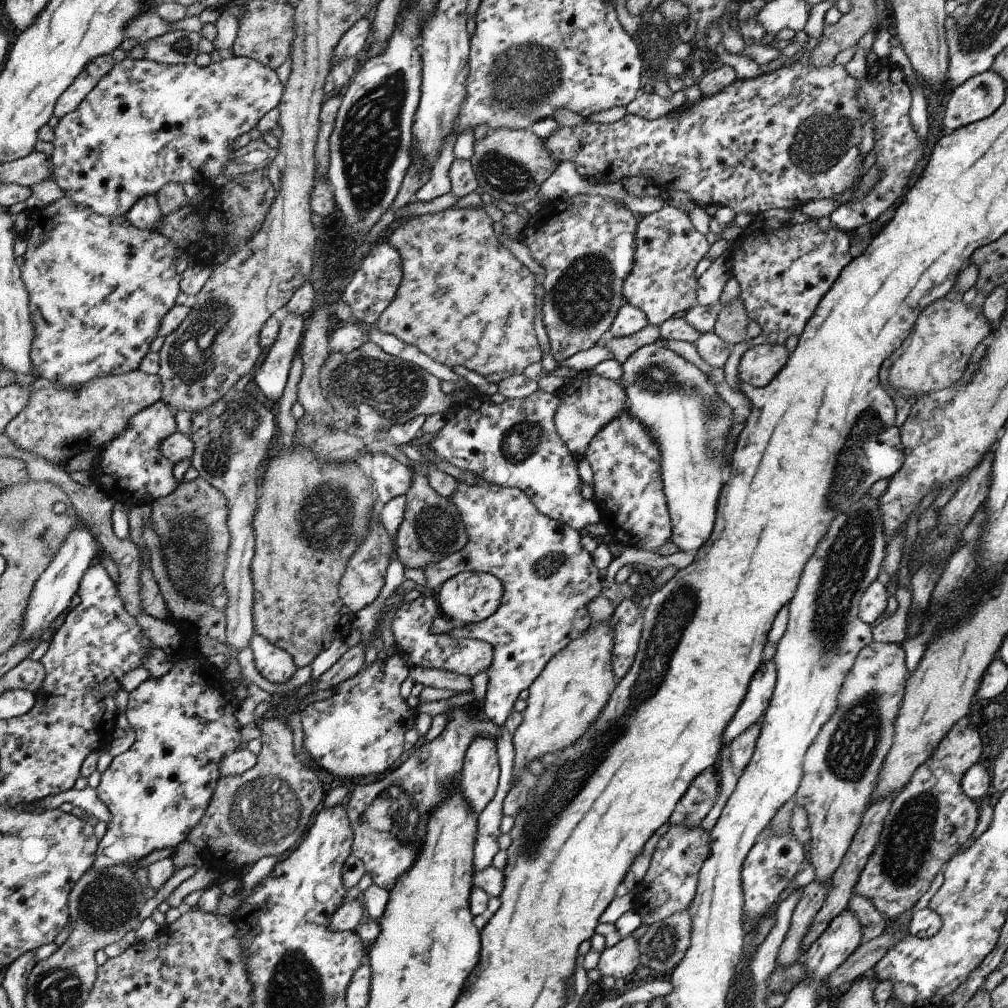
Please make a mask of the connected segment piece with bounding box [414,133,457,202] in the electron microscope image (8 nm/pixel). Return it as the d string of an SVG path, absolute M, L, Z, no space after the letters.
M452 133L446 136L444 146L440 150L437 160L432 164L432 176L430 180L420 187L420 190L414 194L414 201L430 202L438 196L443 196L451 191L451 180L449 177L449 170L452 163L456 160L454 158L454 143L456 142L457 134Z

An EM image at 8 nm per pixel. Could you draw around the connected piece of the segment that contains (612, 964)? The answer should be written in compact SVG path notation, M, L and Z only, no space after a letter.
M633 934L628 938L622 938L611 948L605 948L597 964L600 974L612 976L612 978L626 978L634 975L635 970L639 967L640 952L638 950L638 941Z

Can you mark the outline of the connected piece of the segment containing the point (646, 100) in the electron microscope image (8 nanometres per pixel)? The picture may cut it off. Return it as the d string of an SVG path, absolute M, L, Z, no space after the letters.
M682 91L676 92L666 100L658 93L644 93L639 95L627 106L627 113L640 116L644 120L656 120L660 116L666 116L671 111L682 108L685 105L685 96Z

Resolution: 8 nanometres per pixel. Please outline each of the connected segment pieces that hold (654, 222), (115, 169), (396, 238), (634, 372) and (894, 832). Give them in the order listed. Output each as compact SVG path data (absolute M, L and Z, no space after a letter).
M665 204L662 210L639 217L635 238L634 266L623 284L626 302L642 310L648 325L661 325L670 317L684 314L689 308L698 305L695 269L706 256L710 244L692 225L688 213Z
M227 54L224 55L222 61L210 63L210 66L206 66L206 68L198 66L195 62L185 65L169 65L148 59L132 60L128 57L122 62L117 62L116 66L108 71L108 74L94 86L94 90L88 93L80 106L76 107L76 110L66 114L64 118L59 120L54 129L54 150L52 150L52 155L49 156L50 162L54 164L53 181L62 188L62 192L66 194L66 197L73 198L74 202L88 206L98 214L108 217L125 216L143 197L148 196L148 194L156 195L170 182L180 183L181 185L186 184L186 182L188 184L194 182L200 187L209 186L218 174L224 172L224 166L226 166L228 158L232 156L232 151L234 151L234 148L232 148L234 140L238 136L242 136L244 132L250 132L254 128L254 124L258 124L258 120L266 112L276 108L276 104L281 104L280 98L283 96L282 84L276 78L274 69L248 57L236 57Z
M464 207L412 216L406 224L394 228L389 243L402 258L402 282L394 300L375 325L382 332L394 334L402 342L416 346L435 362L451 369L464 366L497 384L523 373L530 364L541 362L542 351L534 330L535 274L500 244L492 224L492 218L484 208Z
M652 343L640 347L621 366L620 383L626 393L627 412L642 422L660 450L660 470L671 522L669 542L684 552L698 550L710 538L716 520L718 496L724 484L724 472L728 468L724 452L728 436L736 428L732 418L733 408L718 396L716 386L710 384L710 378L702 370L661 344Z
M965 721L956 722L952 730L938 742L938 748L932 752L930 758L914 770L910 782L895 795L886 815L884 828L880 832L878 844L860 872L853 890L854 896L862 896L864 900L872 902L876 910L889 921L912 908L930 890L932 880L942 870L942 866L952 858L952 854L956 854L958 848L966 844L966 840L973 838L972 834L980 817L979 807L982 806L964 794L961 782L966 770L979 762L981 754L982 741L976 729L972 729Z

